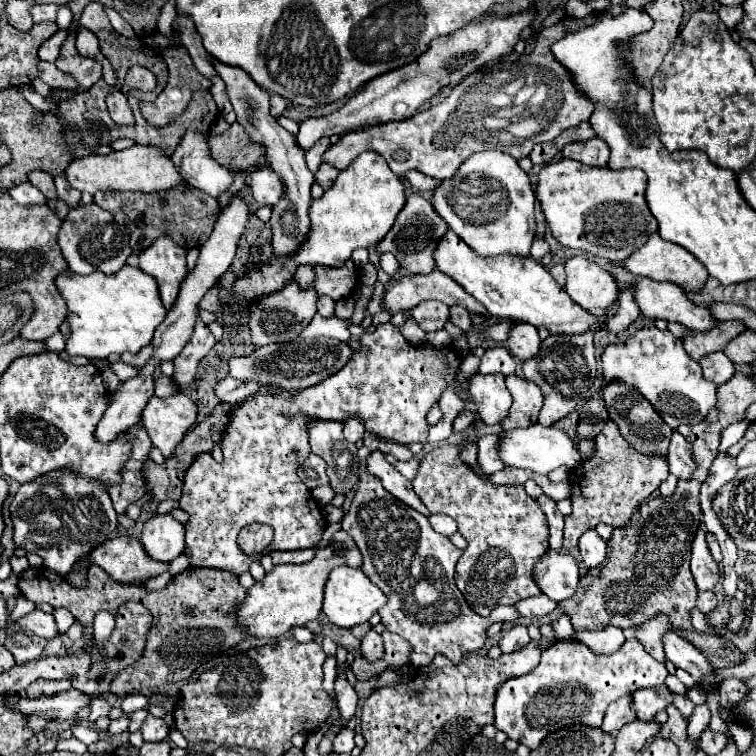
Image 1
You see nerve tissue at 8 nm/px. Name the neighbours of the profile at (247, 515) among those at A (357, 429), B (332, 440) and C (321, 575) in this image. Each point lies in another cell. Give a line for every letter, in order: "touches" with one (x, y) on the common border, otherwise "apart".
A: touches (359, 419)
B: touches (319, 419)
C: touches (251, 563)

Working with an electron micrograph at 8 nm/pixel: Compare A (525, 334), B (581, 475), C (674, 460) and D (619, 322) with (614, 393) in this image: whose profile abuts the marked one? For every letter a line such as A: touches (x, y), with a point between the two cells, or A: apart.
A: apart
B: touches (630, 443)
C: touches (669, 442)
D: apart

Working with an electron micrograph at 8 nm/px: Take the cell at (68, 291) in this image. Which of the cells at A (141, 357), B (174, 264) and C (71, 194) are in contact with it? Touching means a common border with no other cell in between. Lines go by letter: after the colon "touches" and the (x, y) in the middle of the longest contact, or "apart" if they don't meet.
A: touches (136, 351)
B: touches (156, 284)
C: apart

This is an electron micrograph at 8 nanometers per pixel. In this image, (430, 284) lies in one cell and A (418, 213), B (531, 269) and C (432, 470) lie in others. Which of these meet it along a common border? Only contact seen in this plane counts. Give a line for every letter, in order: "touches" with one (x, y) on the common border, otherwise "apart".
A: touches (419, 273)
B: touches (463, 289)
C: apart

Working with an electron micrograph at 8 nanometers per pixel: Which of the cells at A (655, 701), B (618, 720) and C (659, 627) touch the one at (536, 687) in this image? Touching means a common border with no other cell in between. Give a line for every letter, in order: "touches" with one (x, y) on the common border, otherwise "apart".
A: touches (648, 687)
B: touches (611, 703)
C: touches (647, 651)

